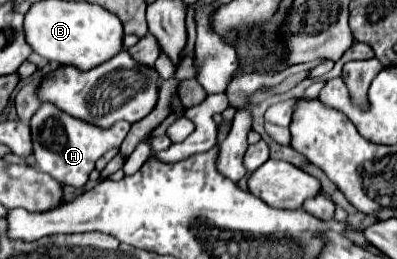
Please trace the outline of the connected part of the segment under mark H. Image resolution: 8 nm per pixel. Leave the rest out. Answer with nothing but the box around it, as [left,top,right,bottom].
[30,103,130,187]

